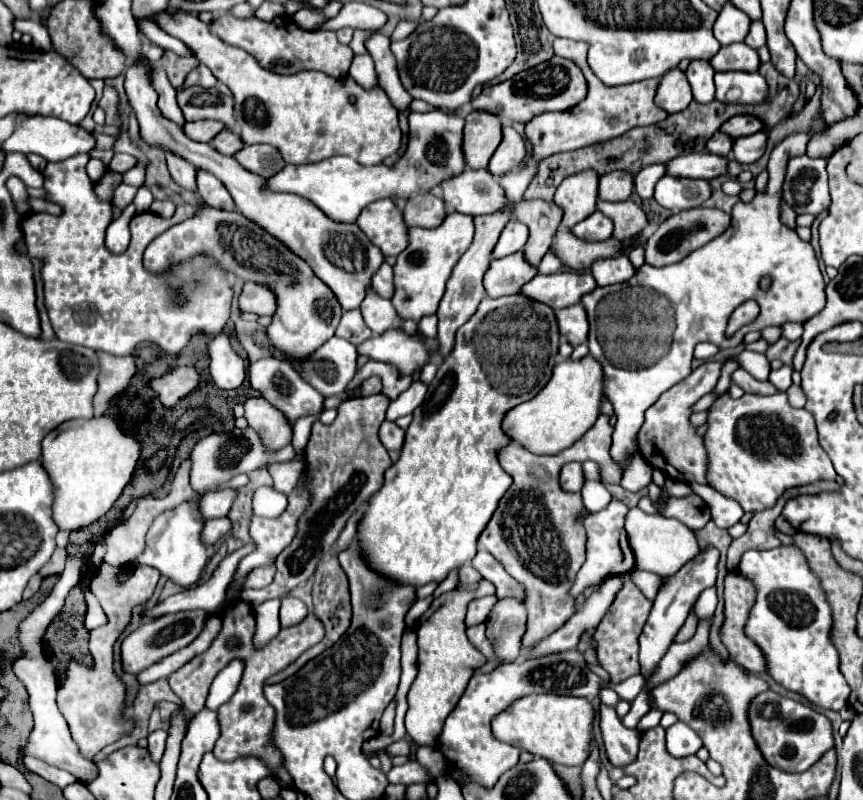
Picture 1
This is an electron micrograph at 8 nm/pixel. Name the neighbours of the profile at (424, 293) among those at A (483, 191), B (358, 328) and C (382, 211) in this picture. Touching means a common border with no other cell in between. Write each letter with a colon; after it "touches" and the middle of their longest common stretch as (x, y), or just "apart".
A: touches (464, 213)
B: apart
C: touches (407, 241)

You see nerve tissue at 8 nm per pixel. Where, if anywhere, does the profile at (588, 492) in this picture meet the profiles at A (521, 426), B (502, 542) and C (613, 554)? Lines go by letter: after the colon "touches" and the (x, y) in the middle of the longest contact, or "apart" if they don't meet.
A: apart
B: touches (582, 501)
C: touches (599, 509)

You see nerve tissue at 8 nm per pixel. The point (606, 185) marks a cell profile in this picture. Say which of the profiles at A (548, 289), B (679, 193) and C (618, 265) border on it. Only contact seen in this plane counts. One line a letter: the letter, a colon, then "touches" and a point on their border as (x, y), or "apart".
A: apart
B: apart
C: apart

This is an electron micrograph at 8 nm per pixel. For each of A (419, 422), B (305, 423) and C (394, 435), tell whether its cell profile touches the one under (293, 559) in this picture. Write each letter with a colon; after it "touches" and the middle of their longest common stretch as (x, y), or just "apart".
A: touches (378, 488)
B: touches (309, 437)
C: touches (379, 437)

